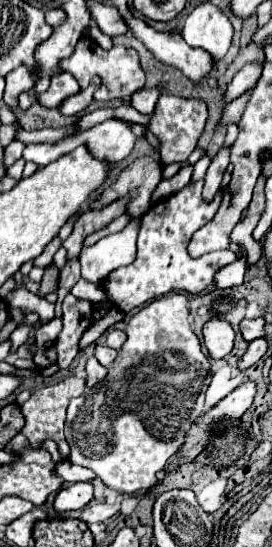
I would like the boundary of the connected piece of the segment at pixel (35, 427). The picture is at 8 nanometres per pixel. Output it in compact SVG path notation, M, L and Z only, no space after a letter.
M75 375L67 377L65 381L57 383L57 385L49 385L49 387L43 387L43 389L37 389L23 405L23 415L25 415L25 427L21 429L21 433L29 439L31 445L41 445L43 441L47 439L53 439L59 447L59 453L63 455L63 459L67 461L69 459L69 445L65 441L65 435L63 435L63 427L65 427L65 411L67 411L67 405L73 397L79 397L87 391L87 381L85 379L79 379Z

